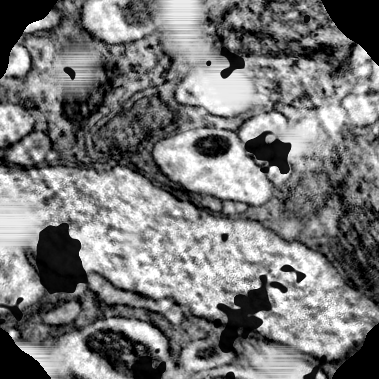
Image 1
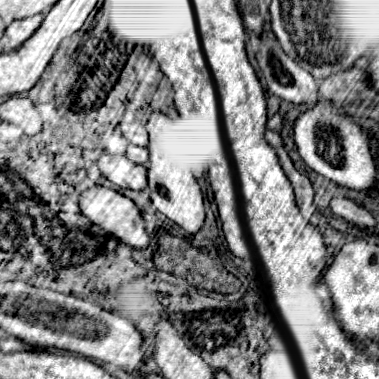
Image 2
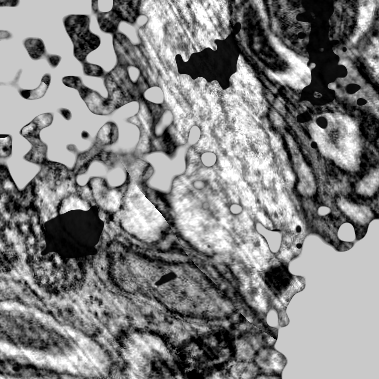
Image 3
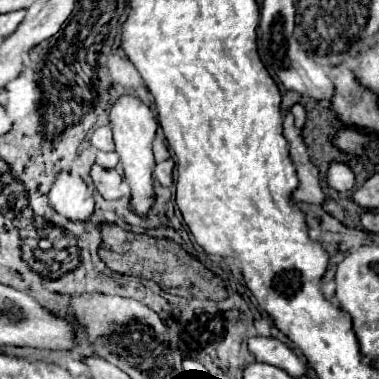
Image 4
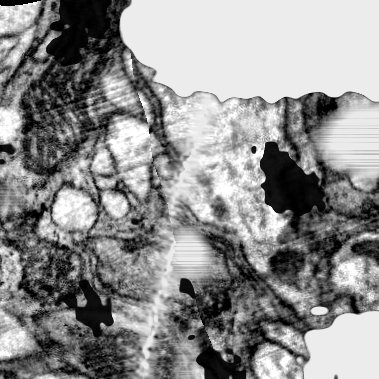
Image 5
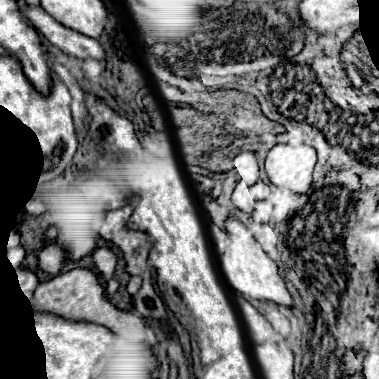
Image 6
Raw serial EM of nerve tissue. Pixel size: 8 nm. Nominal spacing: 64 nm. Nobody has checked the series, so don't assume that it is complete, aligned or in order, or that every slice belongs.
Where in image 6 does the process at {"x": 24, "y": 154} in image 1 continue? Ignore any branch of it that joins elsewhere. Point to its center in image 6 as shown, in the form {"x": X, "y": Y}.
{"x": 72, "y": 42}

